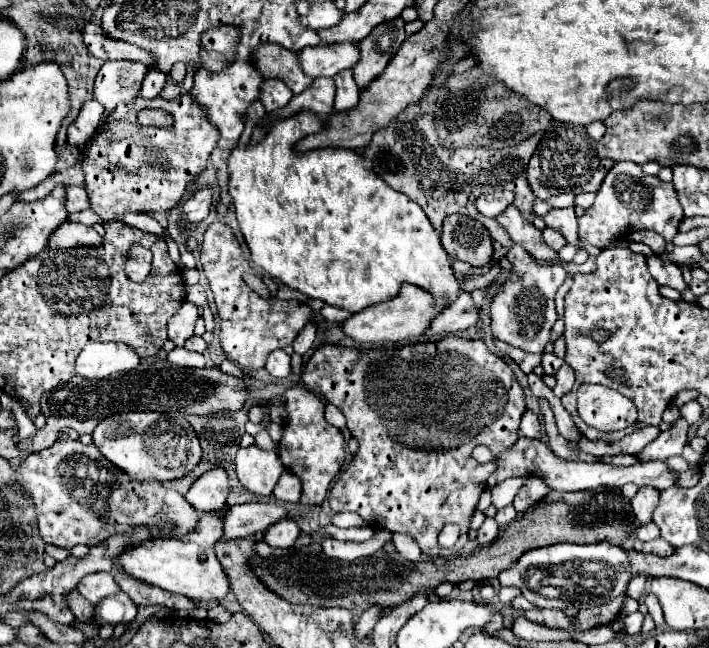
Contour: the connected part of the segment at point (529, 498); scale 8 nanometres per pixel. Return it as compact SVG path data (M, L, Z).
M530 478L530 480L526 480L526 484L520 488L518 496L514 498L514 508L518 512L524 512L530 506L538 504L540 500L544 500L544 496L548 492L550 492L550 488L546 486L546 482L542 478Z

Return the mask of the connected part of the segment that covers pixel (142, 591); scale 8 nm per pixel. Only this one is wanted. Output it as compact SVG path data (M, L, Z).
M122 568L116 570L114 574L114 580L116 584L122 588L122 592L126 592L134 604L138 606L166 606L166 608L172 608L172 610L190 610L194 608L196 604L182 596L182 594L172 594L172 592L166 592L158 586L152 586L152 584L146 584L130 574L126 574Z

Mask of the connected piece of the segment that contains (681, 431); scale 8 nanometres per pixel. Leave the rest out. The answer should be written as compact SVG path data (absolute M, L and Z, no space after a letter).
M686 420L674 422L670 430L664 430L656 440L652 440L636 458L638 462L650 462L650 460L666 460L670 456L680 456L682 448L686 446L686 434L688 424Z

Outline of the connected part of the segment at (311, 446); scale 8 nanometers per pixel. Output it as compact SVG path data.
M294 386L286 390L284 396L286 396L288 422L284 428L284 438L278 444L280 460L290 472L294 472L300 478L302 492L299 502L321 505L345 460L344 434L326 422L324 404L314 392L302 386Z

